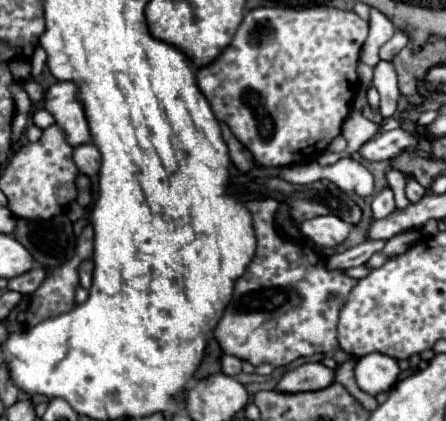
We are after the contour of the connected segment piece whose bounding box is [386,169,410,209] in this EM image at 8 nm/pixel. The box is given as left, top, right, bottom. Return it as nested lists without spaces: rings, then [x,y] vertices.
[[[390,169],[386,173],[386,179],[388,179],[388,185],[392,187],[394,195],[396,195],[396,207],[398,209],[404,209],[410,201],[406,197],[406,183],[408,183],[408,175],[404,175],[402,171],[398,169]]]

